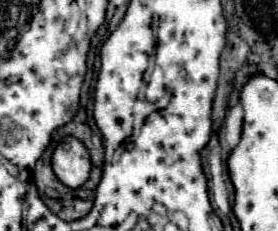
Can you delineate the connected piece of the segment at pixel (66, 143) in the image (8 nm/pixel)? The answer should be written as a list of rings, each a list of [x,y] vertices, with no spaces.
[[[67,135],[53,149],[51,167],[53,167],[53,171],[55,171],[55,175],[59,177],[61,183],[65,183],[67,187],[77,189],[89,177],[89,171],[91,171],[89,153],[79,139]]]

